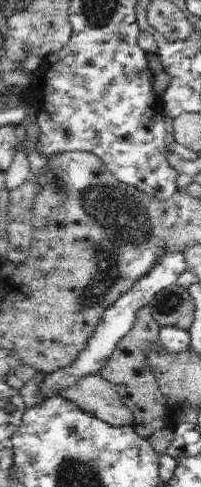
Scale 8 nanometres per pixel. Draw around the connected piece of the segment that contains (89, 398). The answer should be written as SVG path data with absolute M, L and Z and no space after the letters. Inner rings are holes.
M100 373L79 377L77 382L60 390L58 394L111 426L122 427L133 422L133 413L123 404L115 385Z

